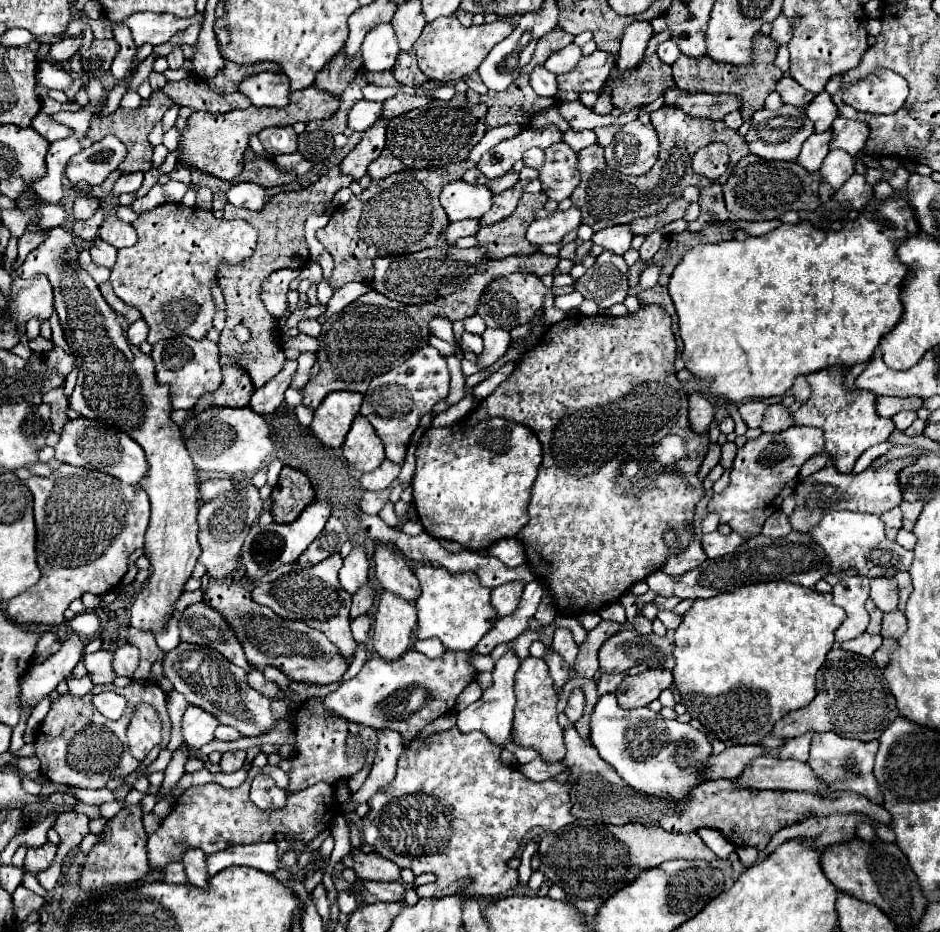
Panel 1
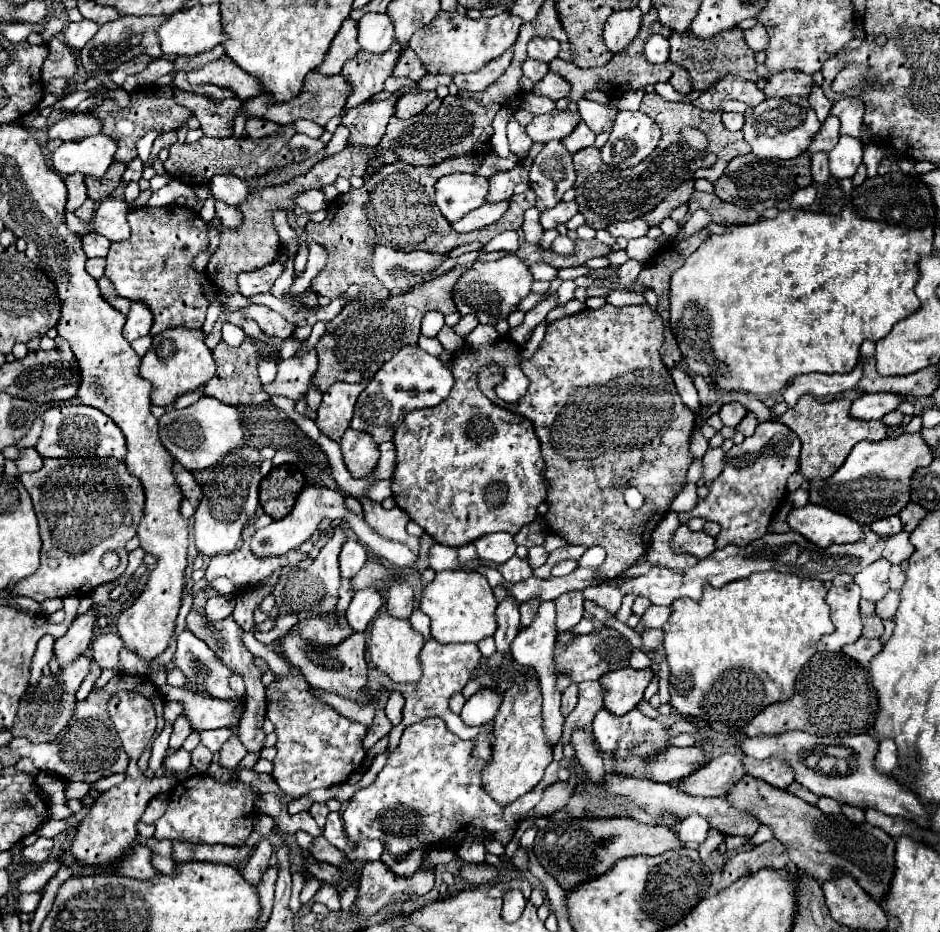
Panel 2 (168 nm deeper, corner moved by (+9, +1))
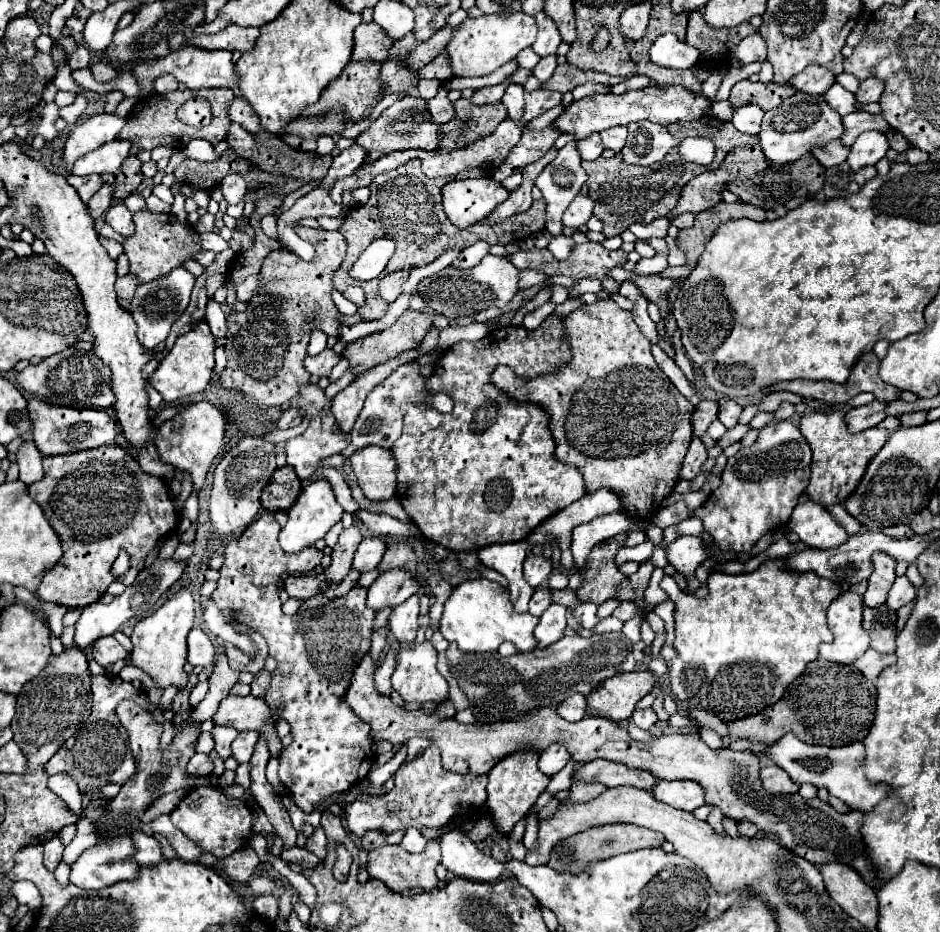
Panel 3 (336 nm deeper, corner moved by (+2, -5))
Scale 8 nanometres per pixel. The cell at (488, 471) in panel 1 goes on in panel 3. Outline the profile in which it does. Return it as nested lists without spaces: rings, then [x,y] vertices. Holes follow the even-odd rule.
[[[550,314],[536,330],[526,330],[524,326],[498,326],[478,342],[458,342],[440,354],[432,376],[426,380],[426,390],[430,390],[430,394],[450,394],[454,410],[450,414],[442,414],[430,406],[404,402],[402,436],[392,446],[392,454],[398,462],[396,498],[426,540],[442,544],[452,552],[480,550],[464,546],[518,542],[546,518],[586,494],[582,472],[578,472],[576,466],[558,462],[554,454],[556,442],[548,428],[550,416],[542,406],[516,402],[490,382],[490,374],[500,364],[510,366],[516,376],[528,380],[558,370],[568,364],[570,358],[572,350],[566,340],[566,326],[556,314]]]

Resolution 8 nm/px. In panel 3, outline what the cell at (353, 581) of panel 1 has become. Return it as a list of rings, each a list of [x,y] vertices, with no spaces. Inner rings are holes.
[[[364,538],[354,554],[354,570],[360,572],[368,572],[374,570],[378,566],[378,562],[382,560],[382,554],[386,552],[386,542],[382,538]]]

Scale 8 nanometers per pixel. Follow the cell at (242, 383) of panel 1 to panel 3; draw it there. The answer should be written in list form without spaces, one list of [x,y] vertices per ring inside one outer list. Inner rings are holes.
[[[322,232],[316,254],[310,262],[290,250],[272,250],[262,264],[262,286],[254,290],[244,312],[230,312],[226,332],[226,368],[222,384],[242,390],[266,406],[280,406],[298,394],[302,384],[310,382],[310,374],[302,366],[312,330],[338,336],[342,322],[332,302],[332,276],[346,254],[346,240],[340,232]]]

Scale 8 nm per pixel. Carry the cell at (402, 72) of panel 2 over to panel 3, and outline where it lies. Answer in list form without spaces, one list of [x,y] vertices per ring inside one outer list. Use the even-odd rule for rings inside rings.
[[[442,52],[438,58],[434,58],[430,64],[426,64],[420,70],[422,78],[434,78],[434,80],[450,80],[454,76],[454,72],[450,70],[450,62],[446,58],[446,52]]]

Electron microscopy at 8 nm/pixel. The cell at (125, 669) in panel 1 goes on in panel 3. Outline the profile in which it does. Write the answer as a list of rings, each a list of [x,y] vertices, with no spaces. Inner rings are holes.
[[[102,636],[98,638],[98,642],[94,642],[94,646],[88,648],[90,656],[100,664],[100,666],[110,666],[118,660],[124,660],[126,658],[126,650],[118,644],[118,640],[114,636]]]

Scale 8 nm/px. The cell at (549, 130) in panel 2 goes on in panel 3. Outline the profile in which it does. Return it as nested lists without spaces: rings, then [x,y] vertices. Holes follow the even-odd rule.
[[[648,86],[642,90],[628,90],[620,96],[616,94],[592,94],[586,96],[578,102],[572,102],[566,112],[552,122],[554,128],[562,132],[570,132],[576,136],[576,140],[586,138],[588,134],[612,128],[612,126],[626,126],[636,120],[650,120],[654,124],[674,124],[674,122],[692,122],[694,118],[700,118],[702,114],[710,112],[712,100],[708,100],[702,92],[692,92],[684,90],[684,86],[670,86],[670,88],[658,88],[658,86]]]

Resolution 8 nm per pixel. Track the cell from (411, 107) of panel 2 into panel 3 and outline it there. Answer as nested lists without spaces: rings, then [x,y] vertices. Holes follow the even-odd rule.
[[[440,88],[438,94],[432,100],[428,100],[428,110],[430,110],[432,122],[438,122],[438,124],[450,122],[454,118],[454,106],[448,100],[448,90],[446,88]]]

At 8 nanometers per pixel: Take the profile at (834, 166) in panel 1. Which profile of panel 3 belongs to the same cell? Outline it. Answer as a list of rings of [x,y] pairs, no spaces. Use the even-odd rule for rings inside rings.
[[[870,130],[866,134],[860,134],[858,140],[852,144],[848,164],[856,172],[862,166],[876,164],[880,158],[886,156],[886,150],[888,150],[886,134],[882,134],[878,130]]]

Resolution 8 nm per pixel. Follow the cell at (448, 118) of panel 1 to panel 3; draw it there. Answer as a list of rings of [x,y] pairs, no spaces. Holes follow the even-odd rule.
[[[468,98],[454,102],[456,118],[442,124],[442,140],[438,150],[448,152],[454,148],[464,148],[474,140],[492,134],[492,130],[506,118],[506,106],[502,102],[476,106]]]

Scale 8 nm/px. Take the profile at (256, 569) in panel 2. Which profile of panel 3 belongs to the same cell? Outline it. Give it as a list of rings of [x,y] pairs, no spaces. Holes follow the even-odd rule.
[[[266,512],[238,538],[230,540],[212,600],[222,614],[228,614],[230,622],[248,626],[268,642],[270,656],[278,666],[266,690],[266,702],[272,706],[284,704],[280,720],[292,726],[294,736],[294,742],[284,748],[278,758],[278,776],[290,790],[298,808],[302,812],[314,812],[324,798],[344,792],[364,780],[374,762],[370,724],[362,722],[350,706],[346,706],[344,694],[350,686],[354,666],[358,666],[370,650],[376,610],[366,606],[366,588],[354,584],[348,594],[324,606],[306,608],[294,616],[284,614],[278,598],[278,576],[306,570],[306,564],[308,570],[314,570],[320,564],[320,550],[310,546],[298,554],[286,554],[278,546],[278,532],[280,524]]]

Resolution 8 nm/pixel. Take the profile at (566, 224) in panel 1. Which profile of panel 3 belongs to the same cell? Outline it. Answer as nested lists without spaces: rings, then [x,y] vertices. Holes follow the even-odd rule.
[[[578,194],[570,202],[570,206],[566,208],[562,224],[564,226],[572,226],[572,228],[580,228],[590,220],[592,210],[594,210],[594,200],[590,200],[588,194]]]

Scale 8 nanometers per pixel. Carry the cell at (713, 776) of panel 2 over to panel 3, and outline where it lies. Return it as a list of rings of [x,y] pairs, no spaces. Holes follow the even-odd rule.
[[[660,780],[658,786],[652,790],[652,794],[658,800],[662,800],[664,804],[670,804],[674,808],[688,810],[688,812],[692,812],[694,808],[704,804],[704,792],[692,780],[682,780],[682,782]]]

